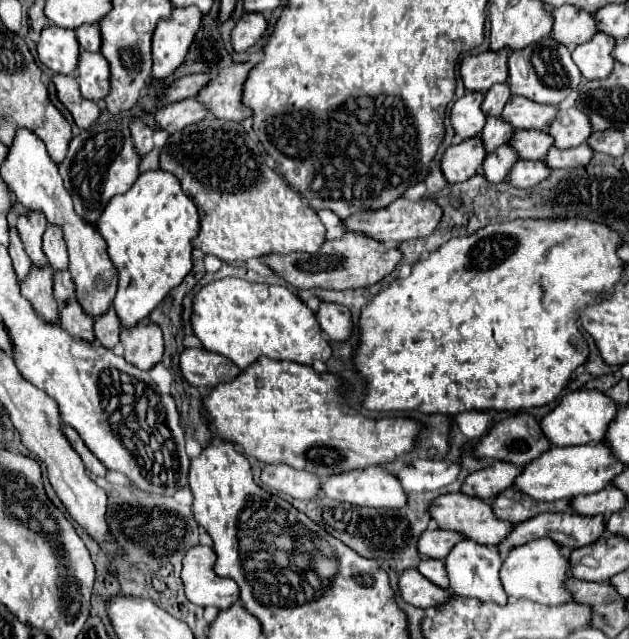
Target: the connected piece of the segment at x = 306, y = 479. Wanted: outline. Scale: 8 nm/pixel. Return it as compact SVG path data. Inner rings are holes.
M266 465L262 469L262 483L270 489L286 493L294 499L310 499L318 497L318 485L322 485L320 477L314 473L290 469L288 465Z

